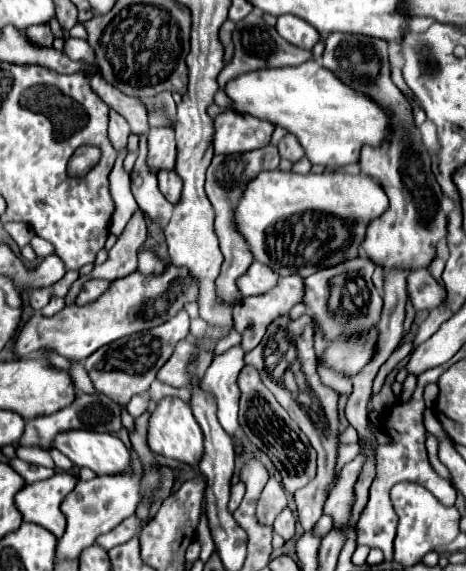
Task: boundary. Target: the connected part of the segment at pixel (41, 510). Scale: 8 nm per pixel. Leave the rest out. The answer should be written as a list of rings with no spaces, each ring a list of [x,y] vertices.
[[[64,471],[54,473],[50,479],[24,485],[16,493],[16,507],[24,521],[42,525],[52,535],[62,537],[66,529],[66,519],[62,517],[60,503],[74,489],[76,477]]]

